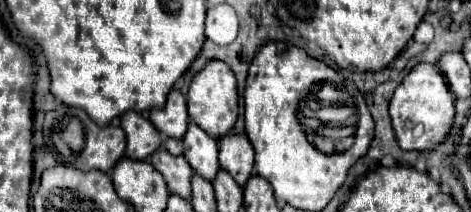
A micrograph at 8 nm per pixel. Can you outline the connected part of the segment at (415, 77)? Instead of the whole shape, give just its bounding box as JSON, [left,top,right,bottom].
[389,63,455,151]

